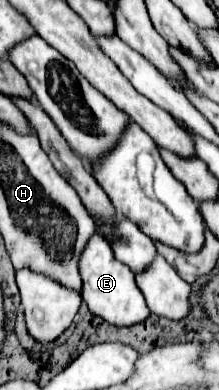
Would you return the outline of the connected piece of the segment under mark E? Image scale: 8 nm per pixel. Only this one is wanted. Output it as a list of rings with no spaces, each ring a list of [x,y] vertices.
[[[93,236],[89,240],[85,252],[81,254],[81,278],[83,278],[83,300],[95,316],[101,316],[105,322],[113,326],[133,326],[145,322],[151,316],[151,310],[145,304],[143,292],[135,284],[135,274],[115,260],[109,242],[101,240],[101,236]]]

